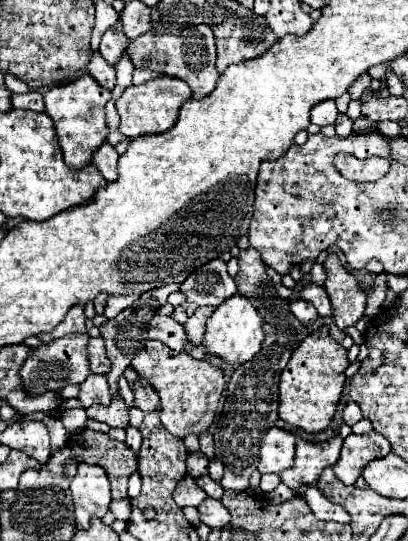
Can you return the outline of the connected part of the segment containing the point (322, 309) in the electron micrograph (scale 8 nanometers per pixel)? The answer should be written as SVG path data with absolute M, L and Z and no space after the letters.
M308 283L302 291L300 291L300 297L302 299L306 299L306 301L310 301L316 309L318 309L318 313L320 313L320 317L330 317L332 315L332 307L330 307L330 299L328 299L328 295L326 295L326 291L320 287L320 285L312 285L312 283Z

